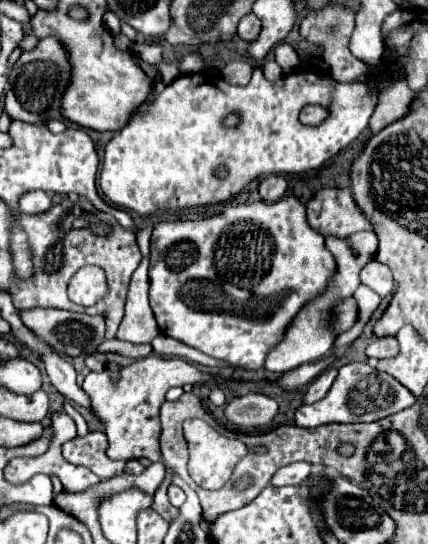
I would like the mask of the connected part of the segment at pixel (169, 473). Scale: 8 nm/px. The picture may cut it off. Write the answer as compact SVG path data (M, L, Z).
M166 470L165 478L163 478L163 482L159 484L159 488L157 488L157 492L155 492L155 498L153 498L153 508L155 508L161 516L165 516L167 522L171 522L171 520L177 516L177 508L173 508L173 506L169 504L169 500L167 500L167 488L171 486L171 479L174 474L173 470Z

